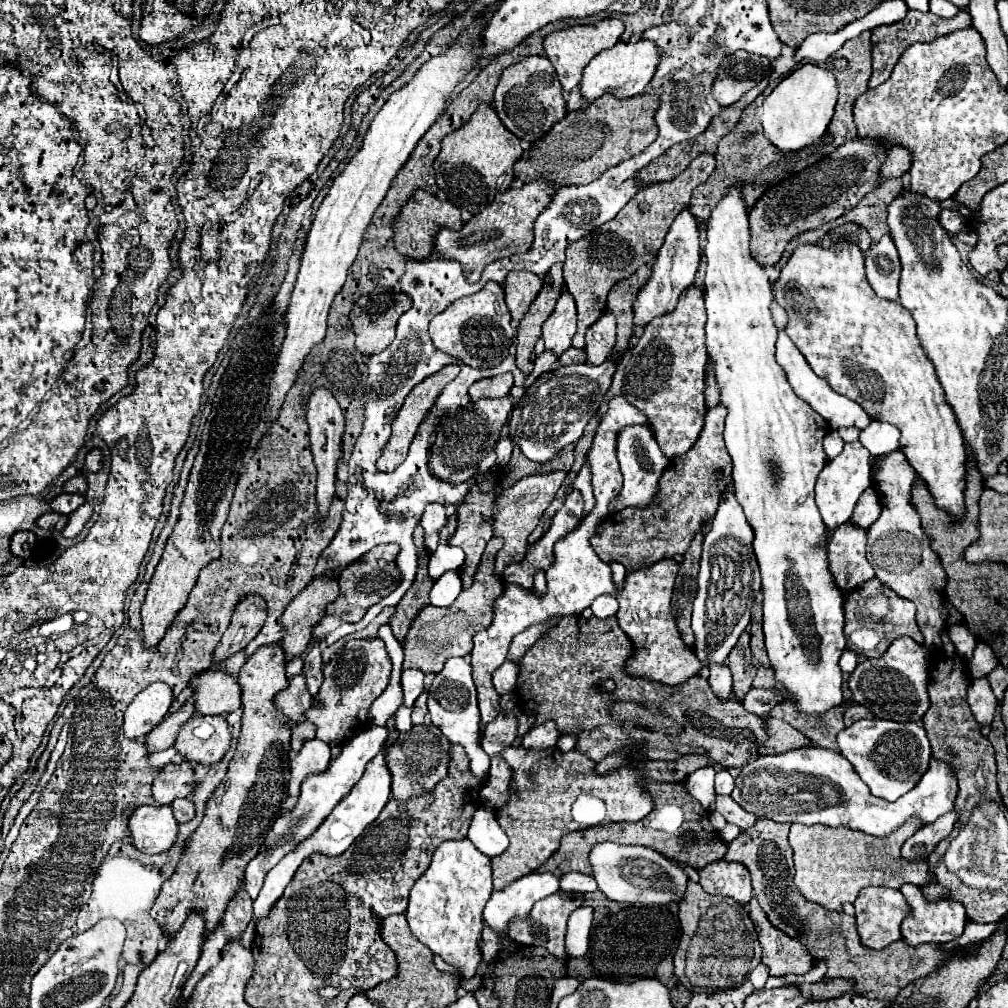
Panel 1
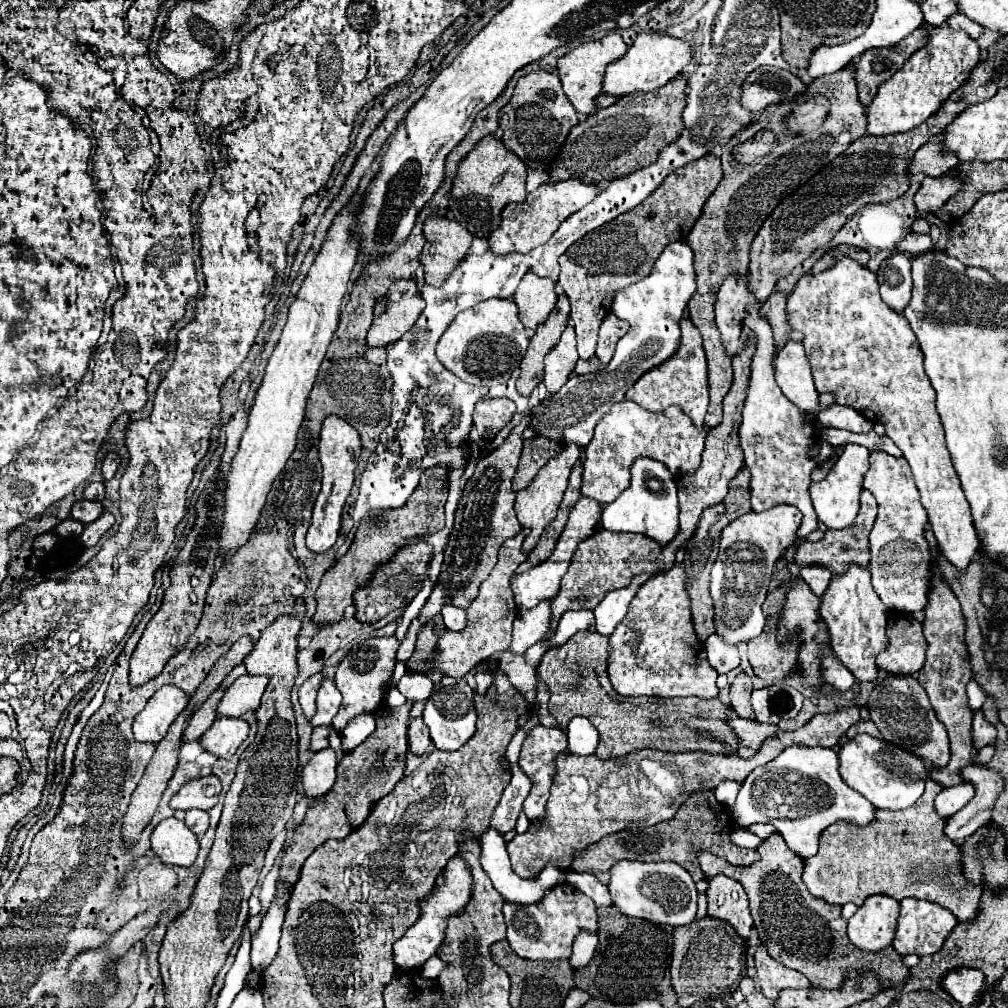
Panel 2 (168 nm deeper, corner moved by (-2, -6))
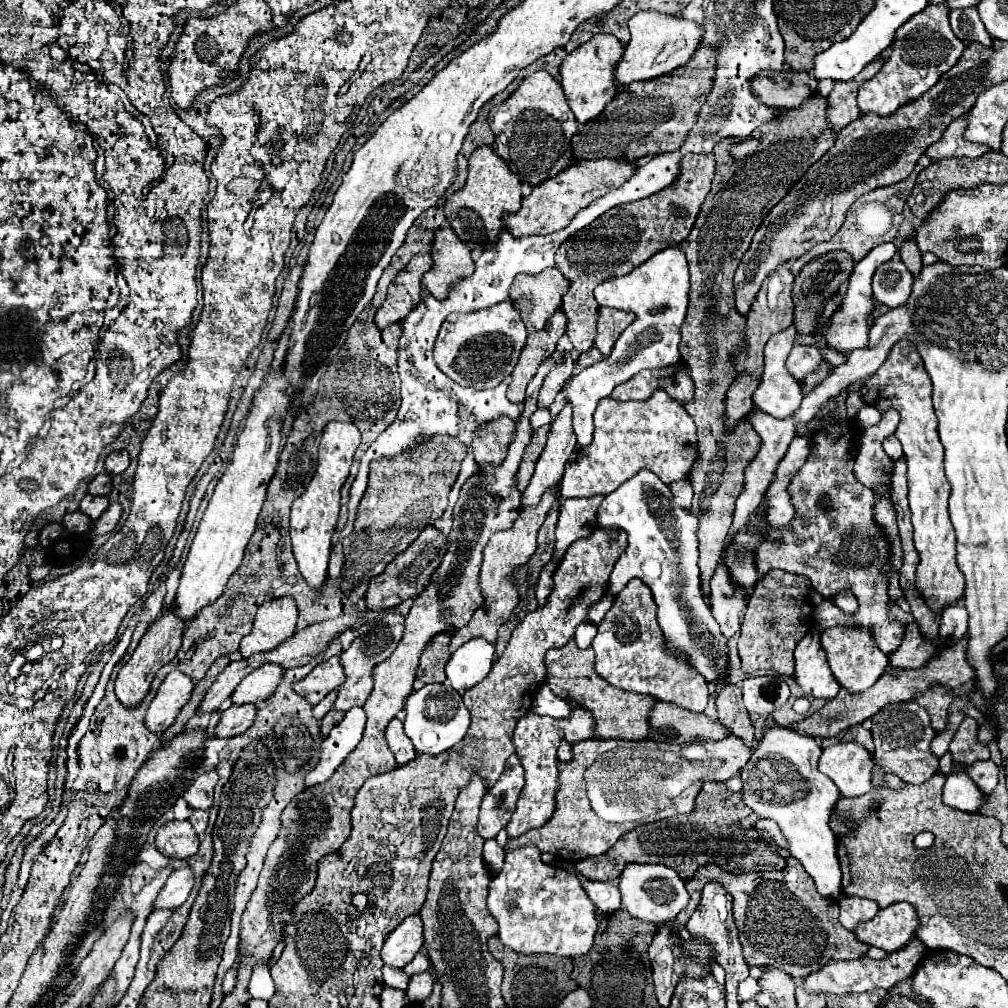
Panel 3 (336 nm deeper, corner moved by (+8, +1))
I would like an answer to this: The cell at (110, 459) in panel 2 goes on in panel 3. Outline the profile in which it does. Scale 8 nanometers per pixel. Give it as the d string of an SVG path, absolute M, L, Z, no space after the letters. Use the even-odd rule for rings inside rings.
M114 450L104 460L104 468L108 474L120 474L128 468L128 464L130 464L130 458L126 450Z

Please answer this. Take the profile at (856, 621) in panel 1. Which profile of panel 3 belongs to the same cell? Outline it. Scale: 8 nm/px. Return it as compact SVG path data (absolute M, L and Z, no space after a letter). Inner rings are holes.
M908 624L900 646L888 656L888 664L892 668L920 668L928 658L938 652L932 644L924 642L918 630L918 624Z

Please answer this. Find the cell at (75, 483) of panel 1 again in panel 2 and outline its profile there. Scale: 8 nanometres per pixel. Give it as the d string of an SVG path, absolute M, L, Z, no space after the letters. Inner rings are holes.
M90 483L84 491L84 497L90 501L102 501L104 499L104 483Z

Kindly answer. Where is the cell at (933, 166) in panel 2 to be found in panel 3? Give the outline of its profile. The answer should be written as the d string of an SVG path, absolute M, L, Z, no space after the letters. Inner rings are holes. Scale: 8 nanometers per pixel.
M956 118L942 134L942 138L938 142L934 142L932 146L928 146L928 150L924 152L930 160L944 160L944 158L952 158L952 156L982 156L984 152L988 152L988 146L982 144L974 144L962 138L962 132L966 128L964 118Z

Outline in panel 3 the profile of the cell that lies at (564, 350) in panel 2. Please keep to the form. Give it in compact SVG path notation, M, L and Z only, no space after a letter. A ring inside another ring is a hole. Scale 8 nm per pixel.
M564 352L562 362L556 368L552 368L544 378L544 386L538 396L538 406L550 406L554 402L554 398L562 390L564 382L572 376L572 368L574 368L574 360L572 360L570 352Z

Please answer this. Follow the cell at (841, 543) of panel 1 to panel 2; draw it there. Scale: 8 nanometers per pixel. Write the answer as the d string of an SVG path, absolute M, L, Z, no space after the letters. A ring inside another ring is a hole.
M850 565L850 569L844 575L834 577L826 593L822 595L820 615L828 627L830 643L836 657L850 669L850 673L858 681L874 681L878 677L876 655L888 647L888 639L886 639L888 609L874 593L870 571L858 565Z

